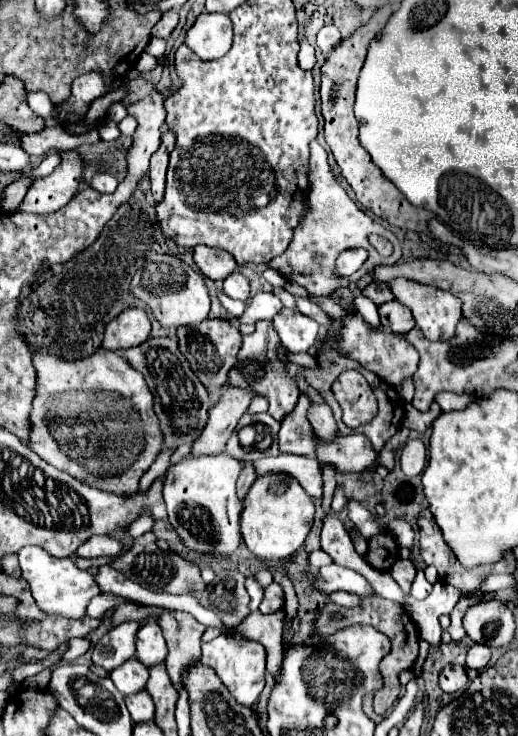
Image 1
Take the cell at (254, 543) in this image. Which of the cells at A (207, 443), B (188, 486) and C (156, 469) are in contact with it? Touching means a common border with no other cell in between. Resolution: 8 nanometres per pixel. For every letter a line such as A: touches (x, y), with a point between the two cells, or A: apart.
A: apart
B: touches (239, 520)
C: apart

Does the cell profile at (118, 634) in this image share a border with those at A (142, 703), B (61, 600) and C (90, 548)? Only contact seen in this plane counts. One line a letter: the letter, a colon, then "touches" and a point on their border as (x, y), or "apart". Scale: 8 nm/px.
A: apart
B: apart
C: apart

